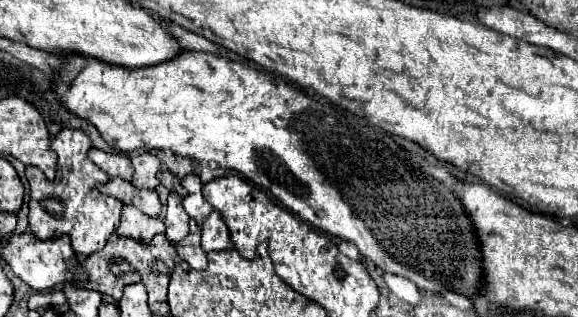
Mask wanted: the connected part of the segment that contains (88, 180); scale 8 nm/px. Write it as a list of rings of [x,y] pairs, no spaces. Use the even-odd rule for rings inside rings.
[[[64,128],[54,136],[52,142],[52,150],[58,154],[58,166],[56,166],[56,180],[48,180],[44,176],[44,172],[36,166],[28,166],[26,168],[26,178],[30,184],[30,202],[28,202],[28,224],[30,224],[30,232],[40,238],[40,240],[50,240],[50,238],[58,238],[58,236],[70,236],[72,240],[72,248],[78,256],[88,256],[100,248],[104,248],[108,236],[118,228],[120,222],[120,210],[122,210],[122,202],[112,198],[112,196],[104,196],[96,190],[96,184],[100,182],[108,182],[108,176],[88,158],[88,150],[92,148],[90,138],[86,132],[82,130],[72,130],[72,128]]]

